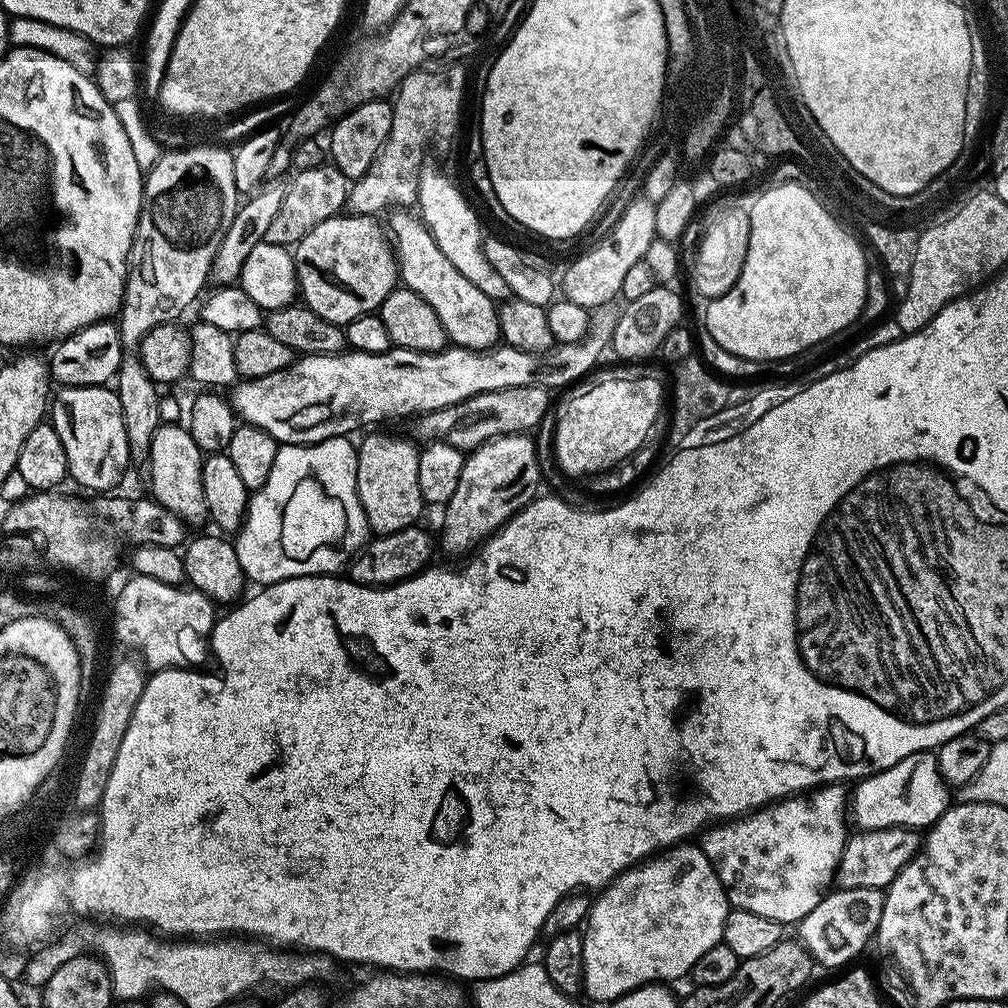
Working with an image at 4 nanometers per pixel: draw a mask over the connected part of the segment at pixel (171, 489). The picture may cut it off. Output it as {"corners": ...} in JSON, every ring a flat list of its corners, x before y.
{"corners":[[161,424,150,442,146,467,152,479,152,492,156,503,172,511,179,520,200,524,208,520,206,494,202,494,201,450,188,433,187,427,180,424]]}

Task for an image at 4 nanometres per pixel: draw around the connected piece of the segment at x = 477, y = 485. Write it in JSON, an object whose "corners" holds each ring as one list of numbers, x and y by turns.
{"corners":[[512,432,508,436,499,436,493,440,479,444,464,457,462,475,458,477,458,487,454,490,454,498,443,505,444,525,438,532,438,544,452,556,467,557,513,516,522,511,531,500,535,500,540,488,540,460,536,457,536,444,531,435]]}

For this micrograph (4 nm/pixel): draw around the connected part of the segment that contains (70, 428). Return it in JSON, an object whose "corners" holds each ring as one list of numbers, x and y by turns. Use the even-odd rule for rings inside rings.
{"corners":[[108,386,61,387,59,391,50,400,50,423,66,449,69,477,84,488,100,492,96,494,107,493,112,490,107,488,114,487,130,465,122,402,118,402,118,394]]}

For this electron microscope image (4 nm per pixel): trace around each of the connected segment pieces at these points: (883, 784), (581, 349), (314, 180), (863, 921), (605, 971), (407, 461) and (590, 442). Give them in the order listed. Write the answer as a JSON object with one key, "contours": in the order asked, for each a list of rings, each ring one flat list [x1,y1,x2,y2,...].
{"contours":[[[931,751,910,754,886,770,865,776,855,788,850,796,850,820,866,832,883,828,927,830,950,806,950,785,942,778]],[[610,303,591,309,588,333,581,340,569,344,553,343,545,352,527,352,500,342,494,348,479,350,445,346,441,352,415,352,393,346,382,354,345,350,334,354,300,356,293,359,289,368,283,368,274,374,258,380,241,379,231,389,232,411,243,423,266,430,266,434,276,439,277,445,317,444,339,436,351,437,352,432,359,428,368,428,371,424,382,423,383,420,400,420,403,416,415,418,426,412,437,412,494,390,518,386,538,386,549,390,564,388,567,384,582,379,603,358,604,352,606,356,611,349,614,326,620,317,616,307,615,303]],[[325,162,313,168,299,169,295,174,297,176,292,181,287,181,282,206,278,206,274,222,270,222,270,226,267,227,267,243,294,246,303,236,310,234,310,230,314,230,318,222,326,222,326,218,341,215,342,209,348,203,350,182,335,164]],[[837,887,835,891,825,894,822,902,818,902,818,906,814,906,814,910,810,910,810,914,800,920,798,940,819,967,821,964,824,968,843,969,855,961,852,959,867,944,873,943,878,926,882,922,884,892,878,888,846,890,842,887]],[[682,842,669,848,639,866,628,868,621,876,599,891,597,900,591,901,588,919,582,928,584,945,583,995,592,1000,611,1002,647,984,672,982,689,975,702,954,722,943,726,918,730,911,724,884,718,878,710,858,695,843]],[[368,436,364,441,359,441,356,450,356,489,368,527,376,536,413,527,419,521,416,519,426,511,422,490,418,490,420,448,409,440,403,440,400,436]],[[636,376,633,380,604,380,585,392,580,392,564,408,564,413,556,420,556,433,552,436,552,452,556,455,556,464,568,476,584,476,591,478,597,472,606,470,622,458,634,454,638,446,642,446,650,426,662,415,662,407,666,404,666,388,652,376]]]}

